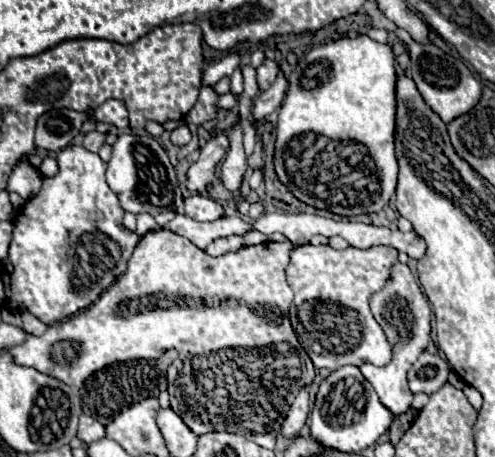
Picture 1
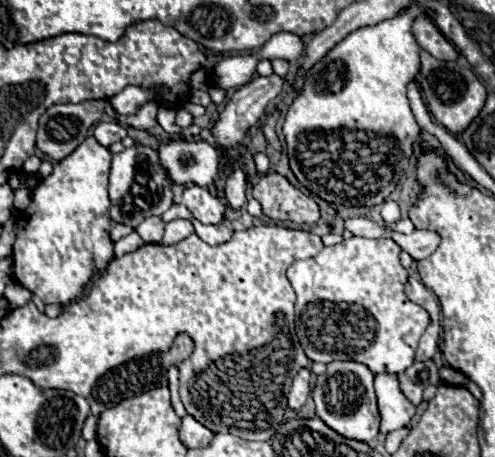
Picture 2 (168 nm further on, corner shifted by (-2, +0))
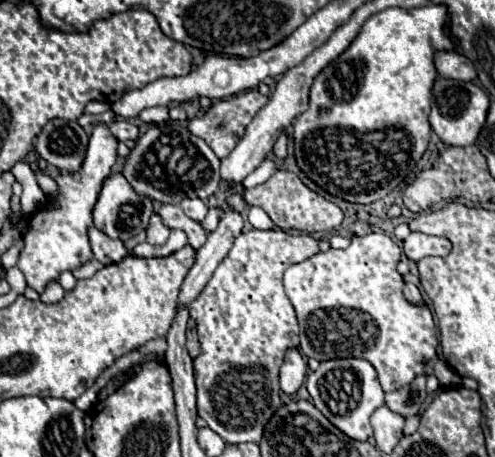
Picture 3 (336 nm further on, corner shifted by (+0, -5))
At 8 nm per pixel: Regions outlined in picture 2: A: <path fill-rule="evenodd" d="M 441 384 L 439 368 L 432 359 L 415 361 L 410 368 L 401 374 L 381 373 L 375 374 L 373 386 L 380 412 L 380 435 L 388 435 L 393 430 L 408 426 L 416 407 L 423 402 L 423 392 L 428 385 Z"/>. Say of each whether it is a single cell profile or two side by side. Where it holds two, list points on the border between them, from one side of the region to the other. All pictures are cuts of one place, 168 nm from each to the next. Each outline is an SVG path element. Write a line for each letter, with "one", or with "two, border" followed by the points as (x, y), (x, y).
A: two, border (399, 375), (401, 391), (416, 406)

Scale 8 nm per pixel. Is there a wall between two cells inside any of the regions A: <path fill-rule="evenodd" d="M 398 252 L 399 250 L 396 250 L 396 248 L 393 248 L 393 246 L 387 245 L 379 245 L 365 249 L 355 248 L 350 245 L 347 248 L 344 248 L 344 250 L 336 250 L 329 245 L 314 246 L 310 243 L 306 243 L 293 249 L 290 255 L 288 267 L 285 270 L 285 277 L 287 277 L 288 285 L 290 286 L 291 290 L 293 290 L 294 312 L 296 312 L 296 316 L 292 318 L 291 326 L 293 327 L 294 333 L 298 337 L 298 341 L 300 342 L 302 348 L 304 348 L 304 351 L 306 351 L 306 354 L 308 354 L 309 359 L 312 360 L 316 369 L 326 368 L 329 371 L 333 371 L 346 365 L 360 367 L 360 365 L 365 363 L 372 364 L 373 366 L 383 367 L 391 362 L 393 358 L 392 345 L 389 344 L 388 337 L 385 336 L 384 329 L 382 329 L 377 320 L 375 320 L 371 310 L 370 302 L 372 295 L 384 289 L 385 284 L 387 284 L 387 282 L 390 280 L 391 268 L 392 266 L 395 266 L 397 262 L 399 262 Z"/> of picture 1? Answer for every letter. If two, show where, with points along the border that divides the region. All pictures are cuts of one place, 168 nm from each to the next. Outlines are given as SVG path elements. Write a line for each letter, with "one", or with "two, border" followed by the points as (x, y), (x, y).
A: one

